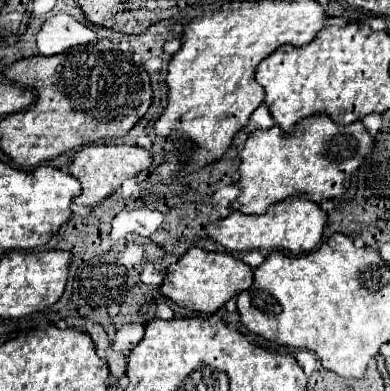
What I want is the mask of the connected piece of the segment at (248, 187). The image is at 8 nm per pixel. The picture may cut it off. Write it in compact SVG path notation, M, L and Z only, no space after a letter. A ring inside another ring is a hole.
M313 114L309 118L303 118L293 128L283 132L279 126L273 126L269 130L257 130L253 132L245 148L241 152L241 166L239 166L239 180L237 184L243 188L241 196L233 202L233 210L239 210L243 214L265 214L265 210L279 200L287 200L293 196L307 196L313 202L321 202L327 198L343 196L347 182L351 174L373 154L373 138L363 126L361 120L355 120L345 126L337 126L331 116L327 114Z

